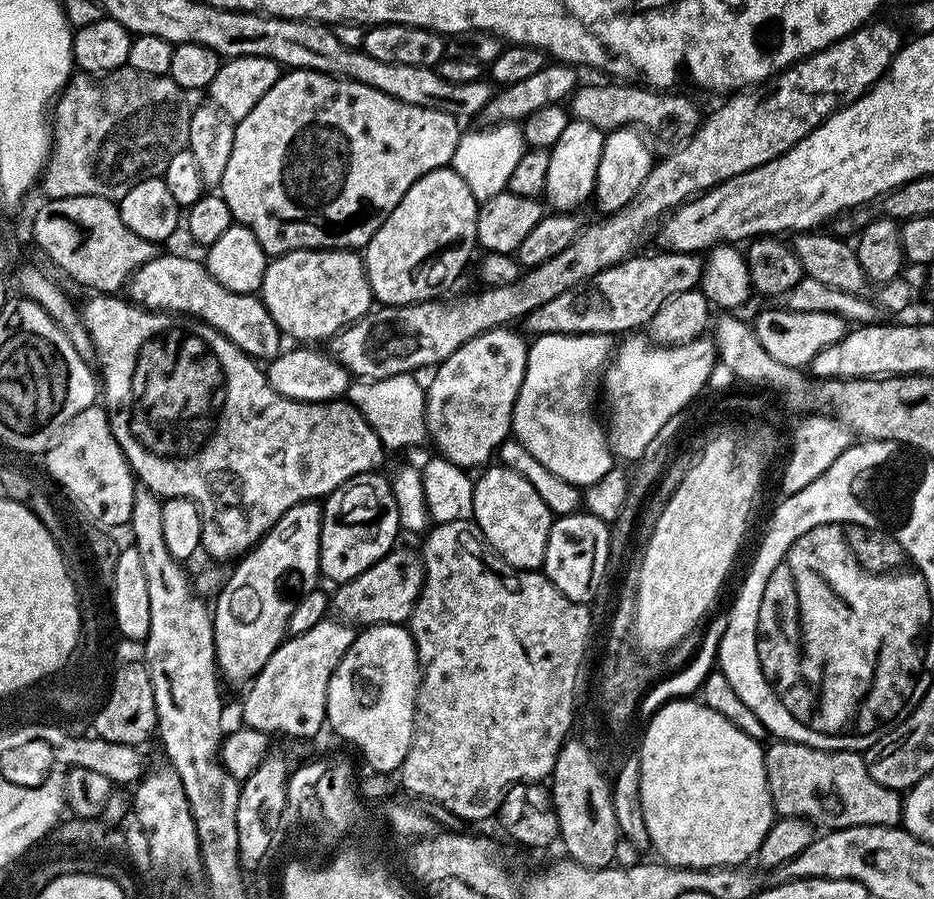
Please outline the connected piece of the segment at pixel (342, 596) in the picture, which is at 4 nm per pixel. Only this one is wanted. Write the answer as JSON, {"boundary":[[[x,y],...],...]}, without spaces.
{"boundary":[[[393,547],[374,566],[354,578],[337,583],[330,596],[330,608],[349,626],[404,624],[410,618],[424,585],[424,557],[412,548]]]}

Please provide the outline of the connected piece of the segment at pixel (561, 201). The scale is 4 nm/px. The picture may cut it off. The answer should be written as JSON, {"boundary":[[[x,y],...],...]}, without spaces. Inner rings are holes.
{"boundary":[[[569,119],[566,130],[550,149],[550,166],[546,166],[546,186],[543,199],[549,209],[568,214],[579,204],[593,199],[598,174],[598,158],[602,158],[605,133],[599,132],[590,122]]]}

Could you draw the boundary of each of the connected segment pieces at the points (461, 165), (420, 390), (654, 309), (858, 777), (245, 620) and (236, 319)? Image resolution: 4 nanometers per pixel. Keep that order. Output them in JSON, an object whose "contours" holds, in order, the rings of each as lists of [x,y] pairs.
{"contours":[[[[519,123],[480,126],[477,132],[465,131],[461,135],[458,146],[452,155],[450,167],[458,174],[458,178],[462,178],[462,182],[466,182],[466,186],[470,186],[470,194],[474,194],[476,201],[483,202],[494,198],[494,194],[507,189],[510,182],[510,174],[514,171],[514,165],[518,162],[518,158],[522,158],[525,147],[524,133]]],[[[405,374],[381,380],[357,379],[348,385],[347,403],[353,404],[364,415],[385,449],[412,448],[429,439],[426,388],[416,379],[415,375]]],[[[659,250],[653,256],[633,254],[627,260],[618,262],[602,270],[587,284],[572,288],[558,298],[550,298],[538,310],[525,316],[522,328],[533,337],[546,334],[602,334],[612,336],[632,334],[643,326],[651,325],[654,314],[658,314],[666,301],[674,294],[686,294],[686,290],[696,288],[704,273],[705,261],[695,252],[674,252]]],[[[773,739],[764,748],[766,782],[770,790],[772,806],[777,817],[797,816],[812,821],[821,829],[849,828],[850,826],[890,826],[897,827],[904,814],[904,801],[901,793],[894,788],[882,786],[870,778],[866,762],[859,752],[827,752],[821,748],[811,748],[793,740]]],[[[307,500],[301,504],[290,506],[282,518],[269,532],[256,543],[256,547],[239,557],[236,569],[227,574],[215,593],[216,608],[211,609],[212,629],[214,630],[214,646],[216,647],[216,666],[219,675],[232,684],[243,685],[255,680],[257,674],[270,662],[274,650],[284,643],[288,632],[288,619],[294,614],[294,606],[298,606],[307,592],[317,591],[316,580],[320,574],[320,535],[322,534],[323,507],[317,501]]],[[[158,254],[133,274],[126,292],[140,307],[190,316],[210,325],[253,359],[267,362],[282,351],[280,327],[270,318],[270,310],[266,310],[263,299],[253,293],[226,290],[201,261],[176,254]]]]}

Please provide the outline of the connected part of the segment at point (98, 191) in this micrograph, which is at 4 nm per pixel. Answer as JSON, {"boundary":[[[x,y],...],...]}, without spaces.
{"boundary":[[[120,70],[115,74],[104,74],[97,78],[95,75],[77,71],[75,75],[69,79],[68,85],[64,88],[64,91],[61,92],[54,101],[54,111],[50,116],[52,126],[52,150],[38,181],[39,191],[44,191],[46,194],[45,197],[47,197],[48,200],[74,198],[75,196],[101,196],[107,200],[118,202],[138,182],[149,180],[155,176],[163,177],[166,166],[170,166],[170,158],[174,158],[174,154],[185,151],[188,146],[192,108],[190,107],[190,103],[188,104],[187,98],[189,99],[185,89],[180,88],[178,82],[174,82],[169,75],[147,76],[141,72]]]}

